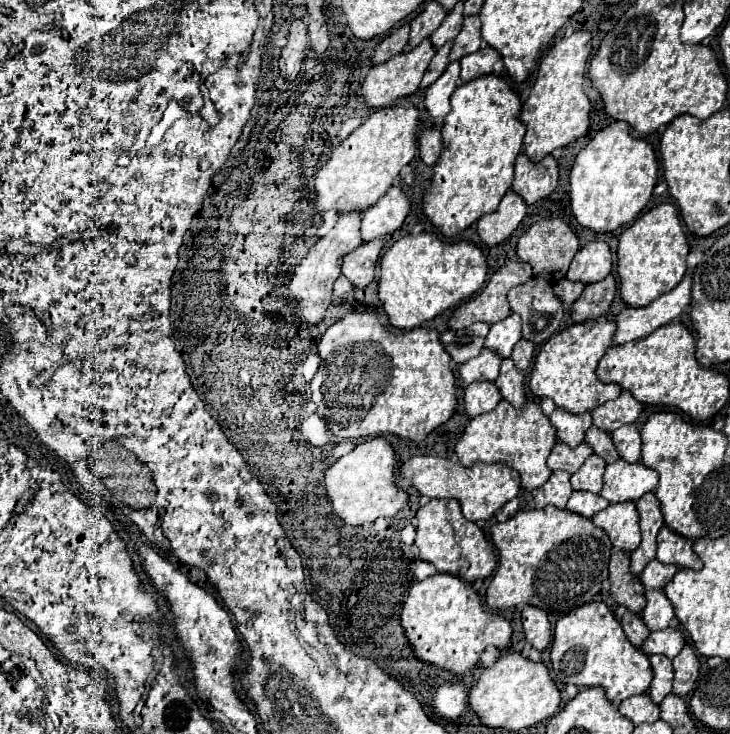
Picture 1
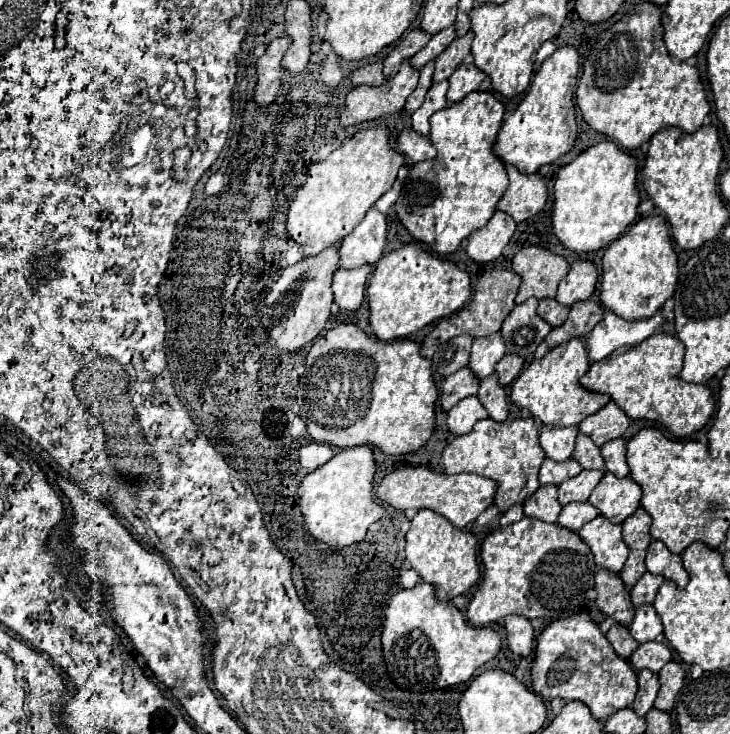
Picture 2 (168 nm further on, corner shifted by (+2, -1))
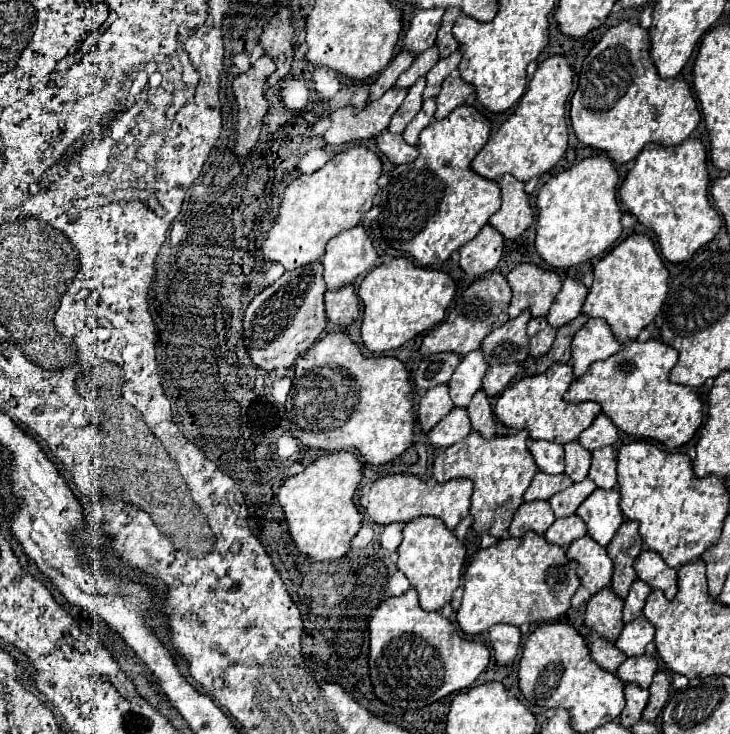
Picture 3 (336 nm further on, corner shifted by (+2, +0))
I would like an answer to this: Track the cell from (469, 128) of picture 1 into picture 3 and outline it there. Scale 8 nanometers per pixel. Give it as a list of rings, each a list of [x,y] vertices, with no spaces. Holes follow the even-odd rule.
[[[456,107],[446,119],[432,121],[418,141],[420,155],[408,165],[398,165],[392,169],[390,183],[378,193],[378,207],[382,211],[382,225],[378,215],[378,227],[382,227],[382,237],[392,249],[412,257],[420,267],[440,267],[454,251],[472,241],[480,229],[488,223],[492,213],[500,209],[500,189],[470,169],[472,159],[484,147],[490,135],[488,119],[476,107]]]

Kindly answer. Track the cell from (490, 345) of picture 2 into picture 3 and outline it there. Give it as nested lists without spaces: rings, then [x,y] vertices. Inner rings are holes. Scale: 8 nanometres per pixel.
[[[480,349],[468,353],[462,359],[462,363],[452,373],[452,379],[448,381],[450,397],[452,397],[454,407],[466,407],[468,405],[468,401],[480,389],[486,369],[488,369],[488,365],[486,365],[484,355],[482,355]]]

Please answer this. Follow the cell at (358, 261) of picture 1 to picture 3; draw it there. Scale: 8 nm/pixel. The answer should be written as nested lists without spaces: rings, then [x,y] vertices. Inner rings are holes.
[[[348,285],[340,291],[328,291],[324,299],[326,299],[326,317],[330,323],[348,327],[352,321],[358,319],[360,307],[354,285]]]

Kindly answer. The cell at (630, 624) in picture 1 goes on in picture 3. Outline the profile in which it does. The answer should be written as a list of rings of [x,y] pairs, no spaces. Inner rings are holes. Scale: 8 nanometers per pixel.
[[[594,637],[588,647],[590,647],[592,661],[596,661],[602,669],[606,669],[610,673],[616,673],[616,669],[620,667],[620,663],[626,659],[626,655],[622,651],[618,651],[614,647],[614,643],[604,641],[602,637]]]

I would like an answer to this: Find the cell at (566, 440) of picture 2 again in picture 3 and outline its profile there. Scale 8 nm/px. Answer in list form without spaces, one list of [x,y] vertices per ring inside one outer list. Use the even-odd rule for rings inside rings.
[[[530,441],[528,445],[538,471],[548,475],[558,475],[564,471],[564,449],[550,441]]]

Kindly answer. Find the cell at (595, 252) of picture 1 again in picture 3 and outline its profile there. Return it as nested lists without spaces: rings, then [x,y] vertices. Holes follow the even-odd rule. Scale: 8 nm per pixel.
[[[566,279],[562,283],[562,289],[560,293],[556,295],[552,307],[550,307],[550,313],[546,315],[546,321],[558,329],[562,325],[566,325],[568,321],[576,319],[582,311],[582,305],[584,305],[584,299],[588,295],[588,287],[584,287],[578,279]]]

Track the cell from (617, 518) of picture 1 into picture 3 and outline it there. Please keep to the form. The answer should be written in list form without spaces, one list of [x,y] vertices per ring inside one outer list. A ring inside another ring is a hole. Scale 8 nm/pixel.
[[[588,535],[576,539],[566,549],[568,561],[576,561],[576,575],[580,577],[580,585],[590,591],[590,595],[598,593],[600,589],[610,585],[612,577],[612,559],[608,557],[606,549],[600,547]]]

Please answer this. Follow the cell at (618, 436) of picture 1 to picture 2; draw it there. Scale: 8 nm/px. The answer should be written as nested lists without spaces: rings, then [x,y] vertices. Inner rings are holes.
[[[614,438],[612,442],[606,442],[602,446],[602,456],[606,460],[606,470],[610,470],[614,476],[624,478],[628,476],[628,464],[626,464],[626,440]]]

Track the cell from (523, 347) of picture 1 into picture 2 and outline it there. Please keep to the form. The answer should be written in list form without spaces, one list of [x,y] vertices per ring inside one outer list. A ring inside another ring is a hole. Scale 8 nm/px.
[[[506,354],[496,366],[496,374],[500,376],[500,384],[502,386],[512,384],[518,378],[518,374],[522,372],[522,366],[524,366],[524,358],[520,358],[518,354]]]

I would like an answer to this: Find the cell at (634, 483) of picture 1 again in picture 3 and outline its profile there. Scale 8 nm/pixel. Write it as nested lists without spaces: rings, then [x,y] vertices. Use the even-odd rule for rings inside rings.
[[[596,489],[578,509],[576,515],[586,523],[586,533],[588,537],[596,539],[602,547],[606,547],[618,527],[622,525],[624,517],[618,507],[620,493],[616,489]]]

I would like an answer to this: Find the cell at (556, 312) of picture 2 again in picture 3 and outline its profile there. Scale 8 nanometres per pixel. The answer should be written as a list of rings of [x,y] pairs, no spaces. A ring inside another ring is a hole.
[[[536,317],[536,319],[530,319],[528,323],[528,355],[532,359],[538,359],[542,355],[546,355],[554,343],[554,337],[556,337],[556,329],[552,329],[546,319],[542,317]]]

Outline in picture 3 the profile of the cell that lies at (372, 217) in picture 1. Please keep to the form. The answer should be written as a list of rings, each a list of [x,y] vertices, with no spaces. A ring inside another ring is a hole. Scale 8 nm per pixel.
[[[356,225],[328,241],[322,257],[324,281],[328,291],[338,291],[354,283],[360,275],[370,271],[376,263],[376,251],[368,231]]]

